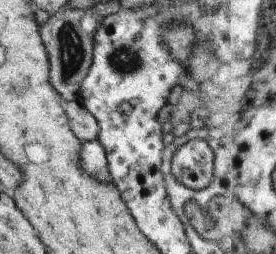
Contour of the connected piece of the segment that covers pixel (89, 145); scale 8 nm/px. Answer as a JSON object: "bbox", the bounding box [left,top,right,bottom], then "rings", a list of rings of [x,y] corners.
{"bbox":[79,139,112,183],"rings":[[[99,139],[83,141],[79,149],[79,166],[84,173],[100,183],[111,183],[112,176],[106,150]]]}

